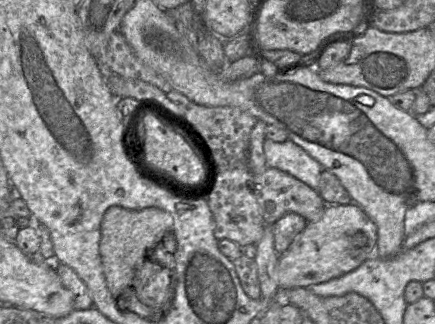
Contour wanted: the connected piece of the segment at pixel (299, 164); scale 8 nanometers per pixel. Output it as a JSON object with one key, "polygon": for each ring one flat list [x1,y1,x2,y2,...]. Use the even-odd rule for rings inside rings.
{"polygon":[[265,139,263,151,268,168,281,170,310,188,317,190,322,165,291,140,275,142]]}

